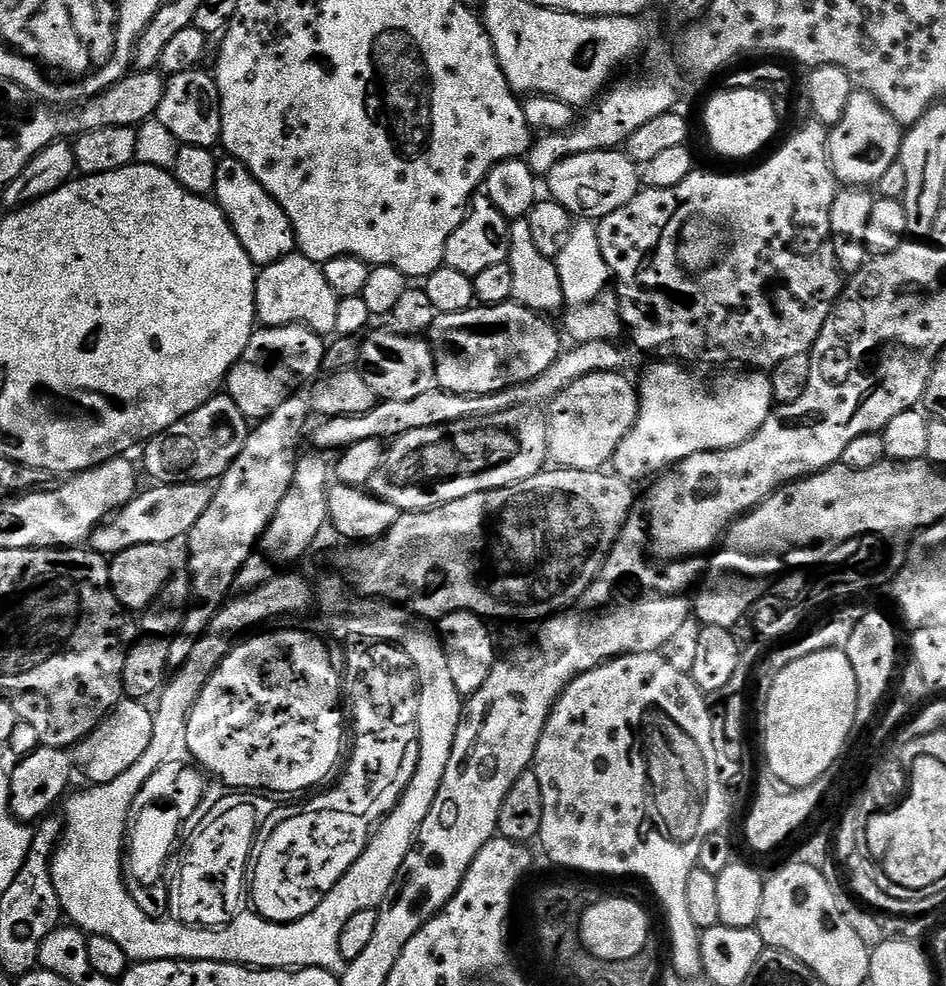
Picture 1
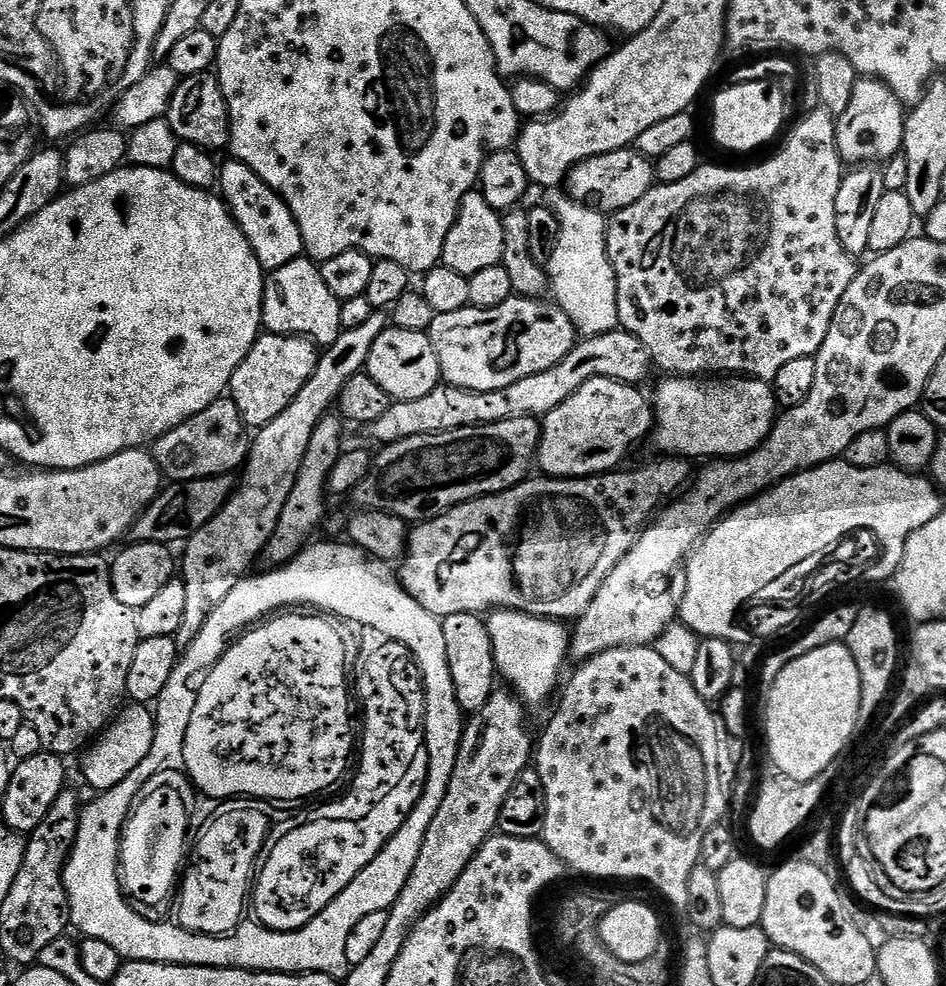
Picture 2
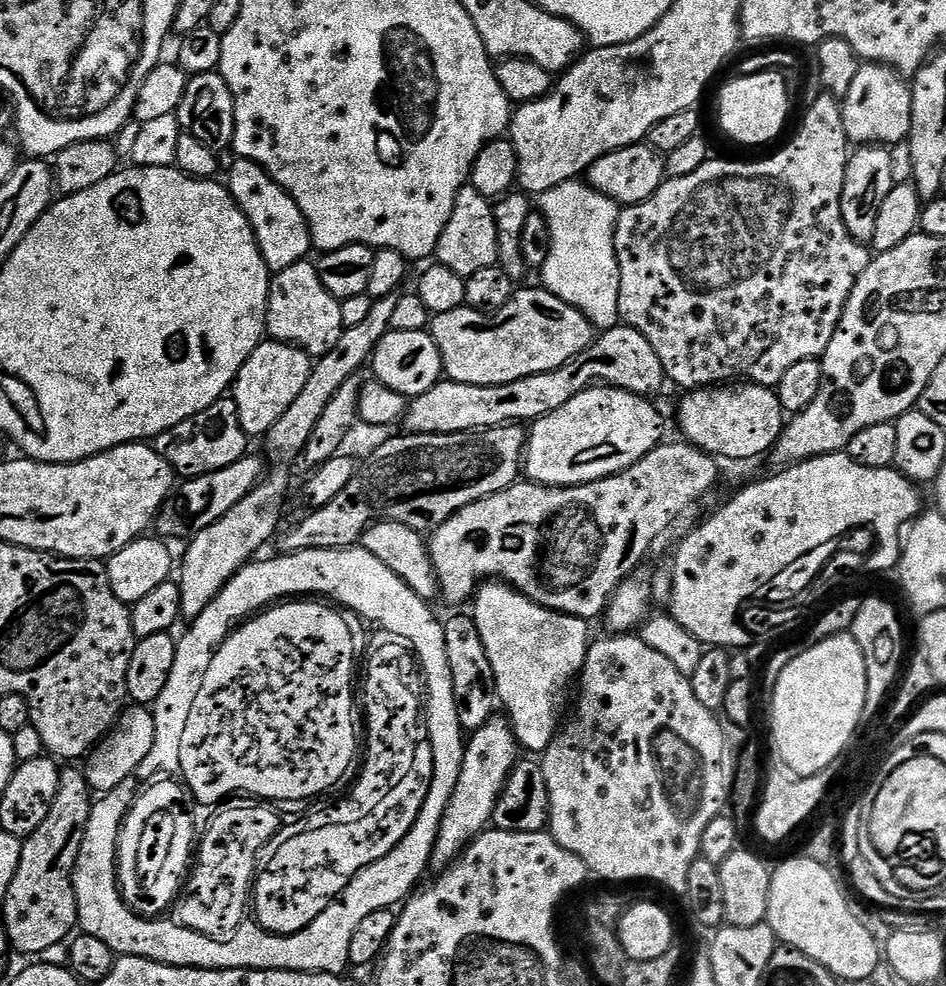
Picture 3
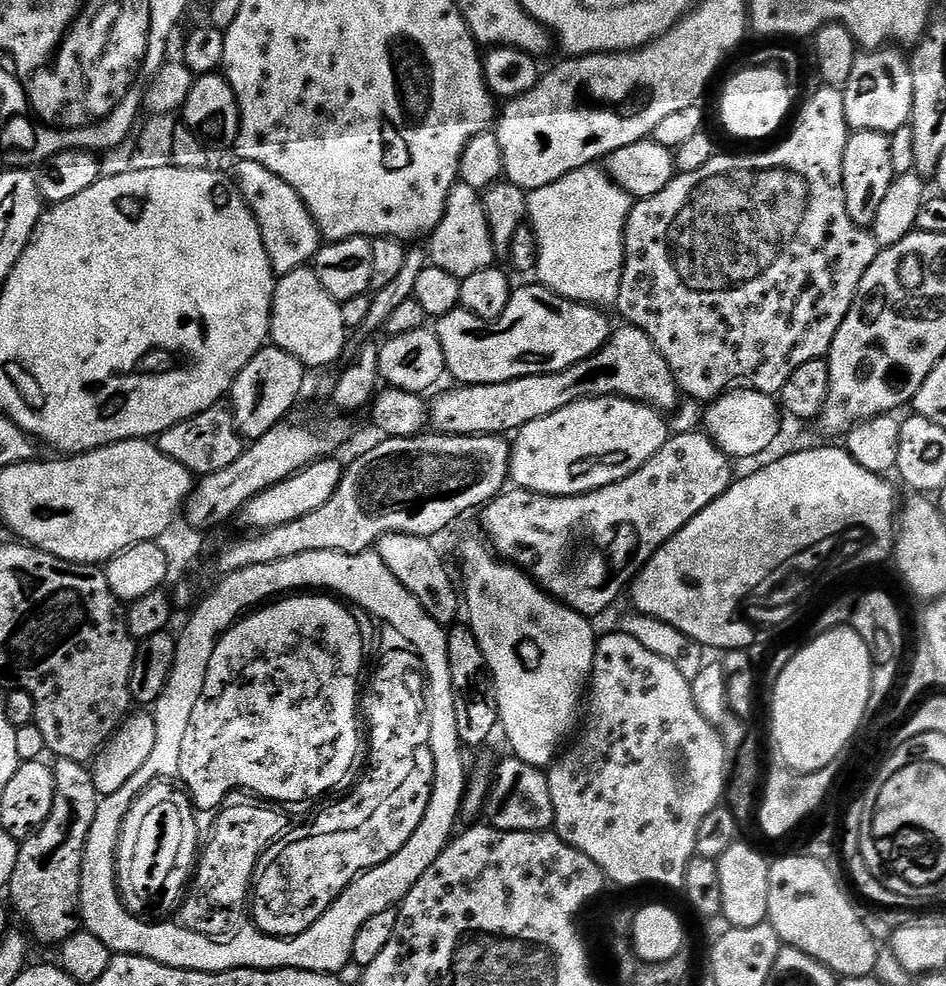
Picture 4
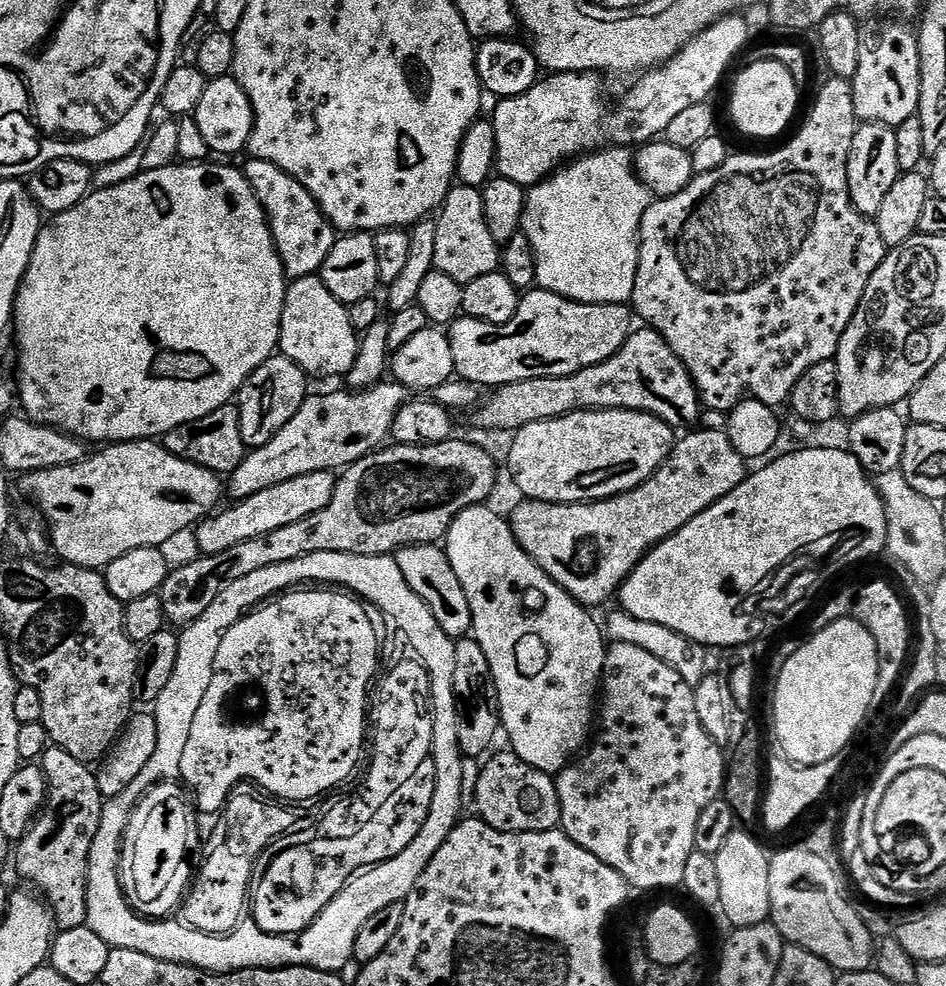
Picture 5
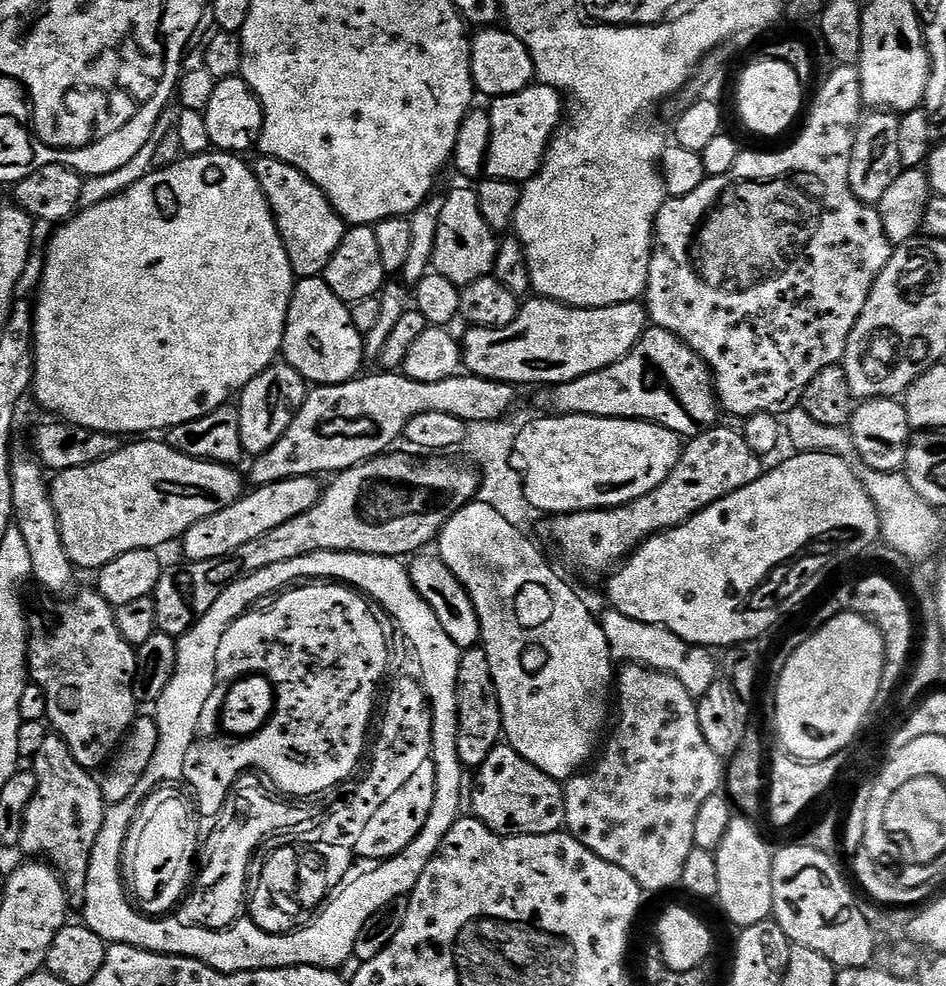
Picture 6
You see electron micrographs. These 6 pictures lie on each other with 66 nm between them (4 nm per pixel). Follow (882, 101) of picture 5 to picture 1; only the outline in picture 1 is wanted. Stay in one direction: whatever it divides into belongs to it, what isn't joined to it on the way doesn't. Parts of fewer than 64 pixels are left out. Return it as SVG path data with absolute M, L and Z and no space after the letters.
M853 91L849 104L846 106L846 114L842 114L842 122L838 122L828 133L828 153L830 154L830 166L836 175L836 183L850 188L862 188L874 186L886 169L898 163L900 158L900 141L902 128L894 122L894 118L868 92Z

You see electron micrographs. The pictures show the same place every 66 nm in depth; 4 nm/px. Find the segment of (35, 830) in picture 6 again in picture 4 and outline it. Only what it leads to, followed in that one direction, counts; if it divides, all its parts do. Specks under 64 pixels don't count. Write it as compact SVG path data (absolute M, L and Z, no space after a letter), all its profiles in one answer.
M73 760L55 761L52 769L54 774L54 806L50 809L50 818L42 822L42 826L33 836L28 836L20 844L18 862L14 866L12 881L8 883L7 895L12 895L10 908L13 913L20 915L23 927L30 933L33 941L41 940L44 944L59 946L66 938L70 938L81 927L82 921L78 915L80 910L80 871L84 847L90 834L90 826L94 826L96 811L100 805L101 797L96 791L92 781L91 771L85 765Z

